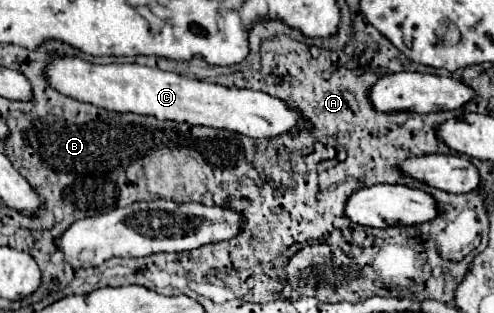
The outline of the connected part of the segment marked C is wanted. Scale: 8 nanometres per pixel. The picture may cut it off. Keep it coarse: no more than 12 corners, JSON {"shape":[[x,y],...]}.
{"shape":[[54,57],[48,83],[106,111],[252,139],[310,129],[264,91]]}

